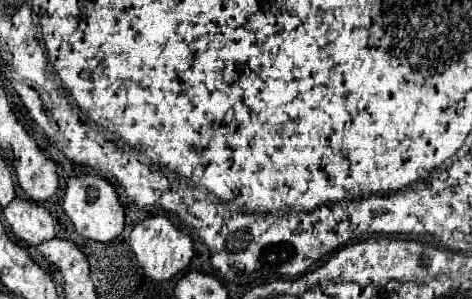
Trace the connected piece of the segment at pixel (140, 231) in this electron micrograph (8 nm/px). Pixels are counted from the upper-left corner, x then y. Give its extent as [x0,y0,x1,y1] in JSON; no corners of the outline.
[131,216,193,280]

